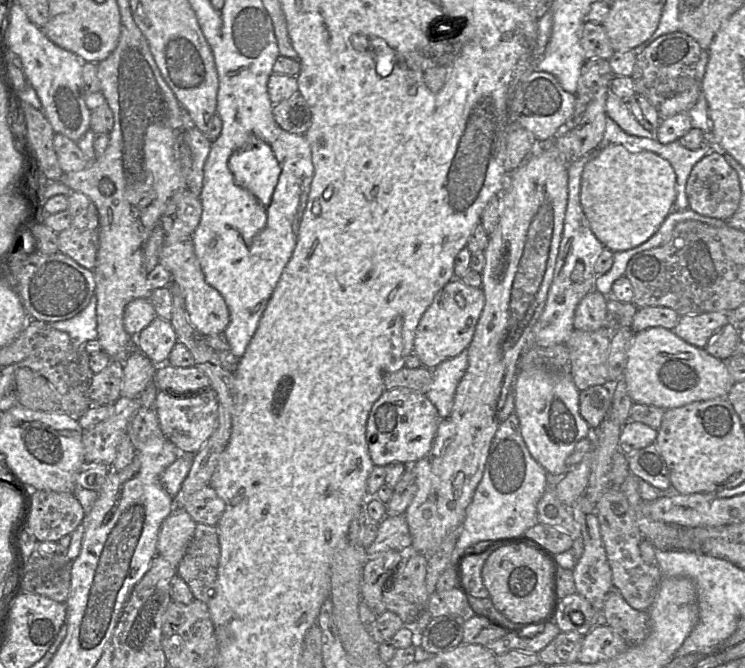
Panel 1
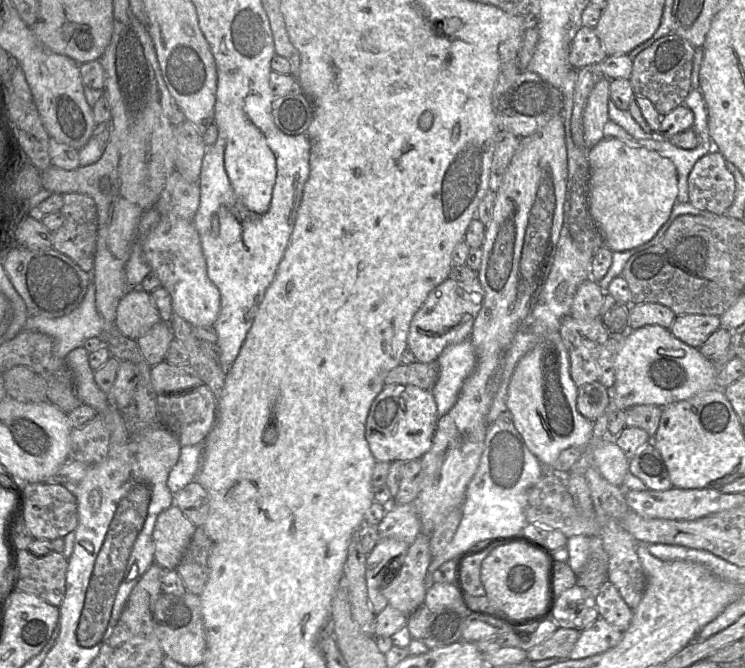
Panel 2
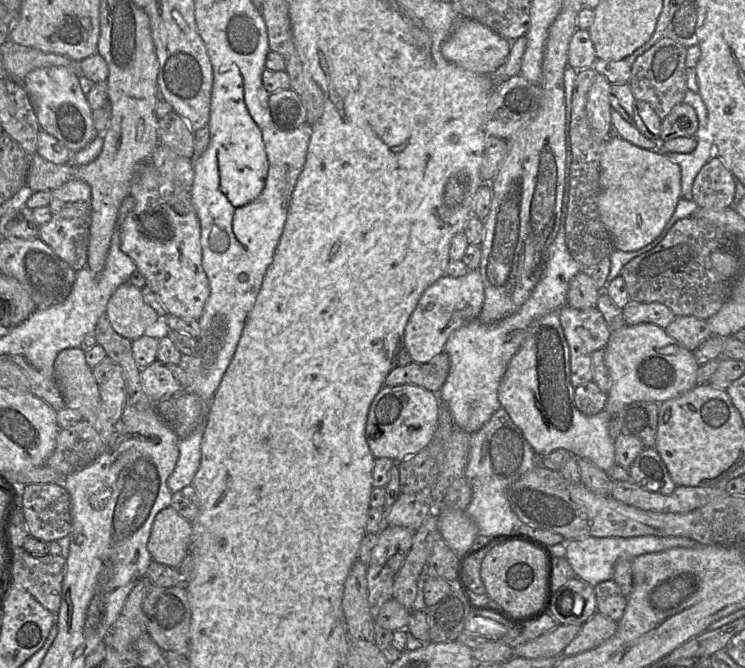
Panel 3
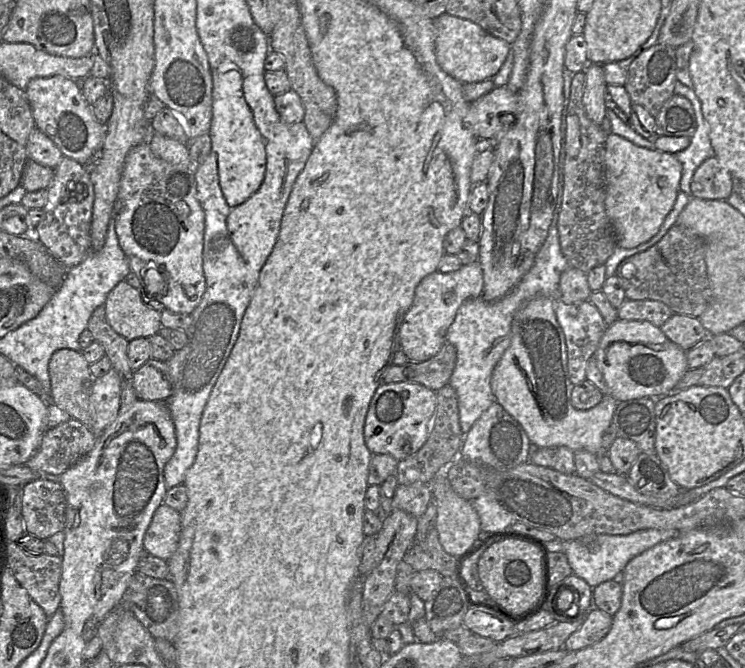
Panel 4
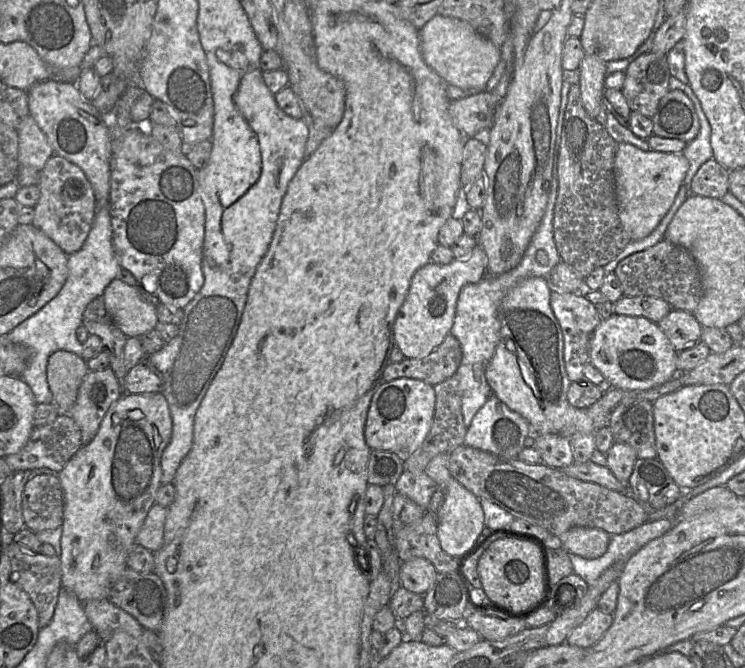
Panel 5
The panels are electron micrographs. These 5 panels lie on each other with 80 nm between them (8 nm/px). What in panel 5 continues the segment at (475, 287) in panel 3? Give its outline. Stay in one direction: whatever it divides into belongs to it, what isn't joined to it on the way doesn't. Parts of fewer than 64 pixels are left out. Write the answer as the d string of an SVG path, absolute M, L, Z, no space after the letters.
M477 244L466 260L454 259L446 265L430 261L414 273L393 325L395 345L405 358L422 359L443 342L453 325L456 303L462 287L479 282L487 274L486 266L486 254Z

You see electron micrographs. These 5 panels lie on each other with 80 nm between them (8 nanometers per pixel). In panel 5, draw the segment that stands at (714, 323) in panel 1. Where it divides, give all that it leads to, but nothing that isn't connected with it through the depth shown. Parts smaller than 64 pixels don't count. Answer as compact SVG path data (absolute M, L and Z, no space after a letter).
M671 310L658 326L677 353L700 341L702 326L687 311Z

